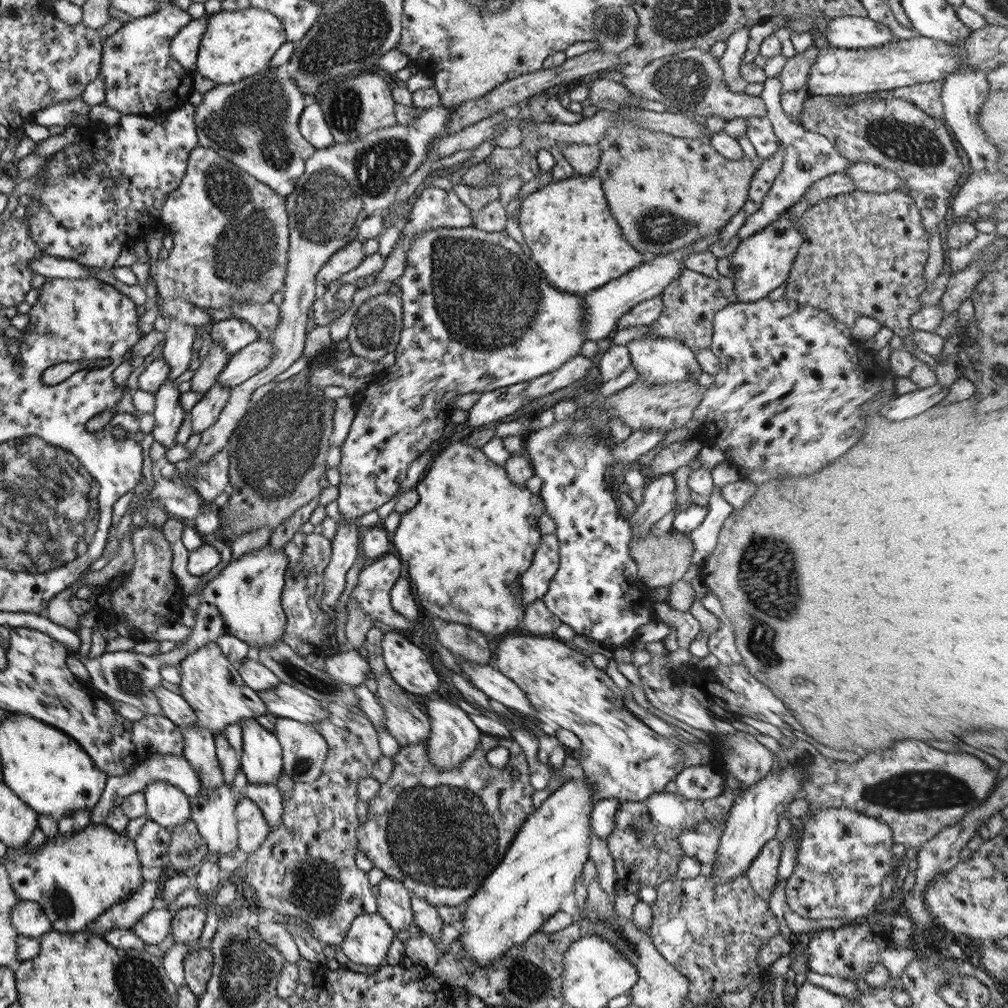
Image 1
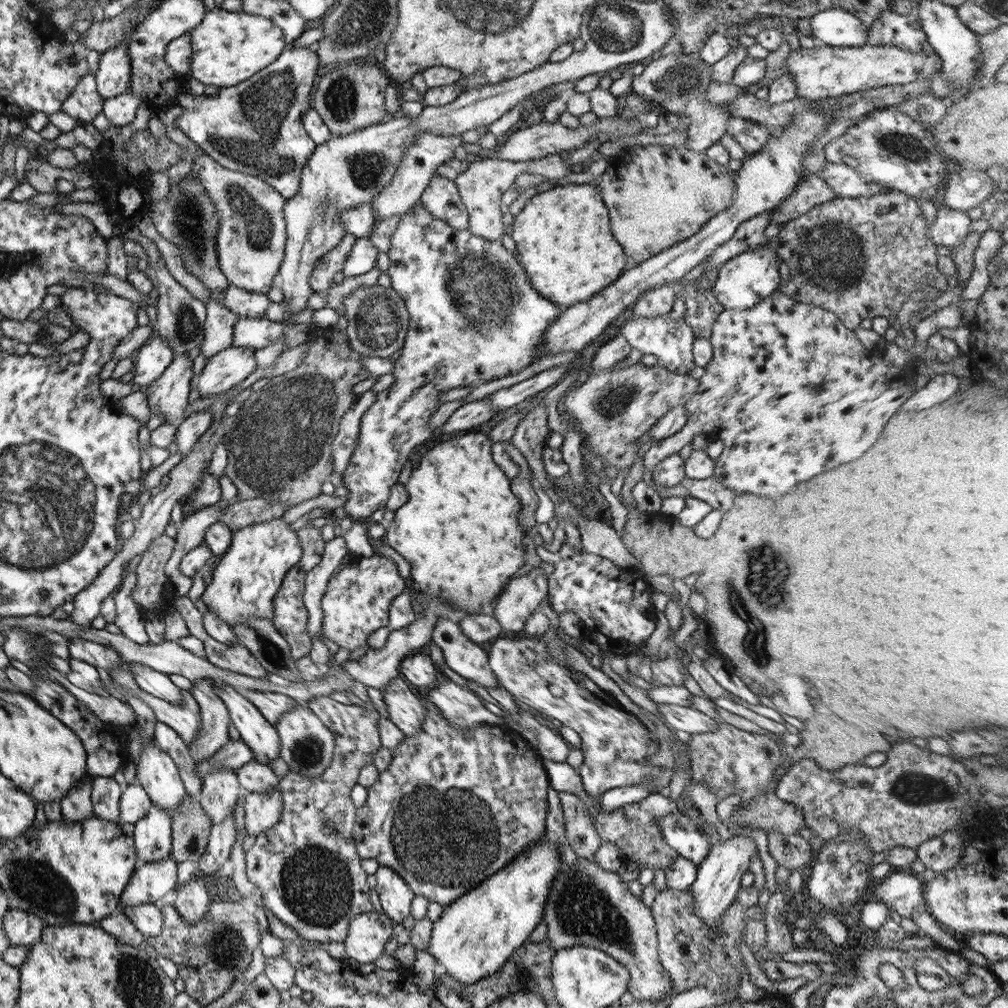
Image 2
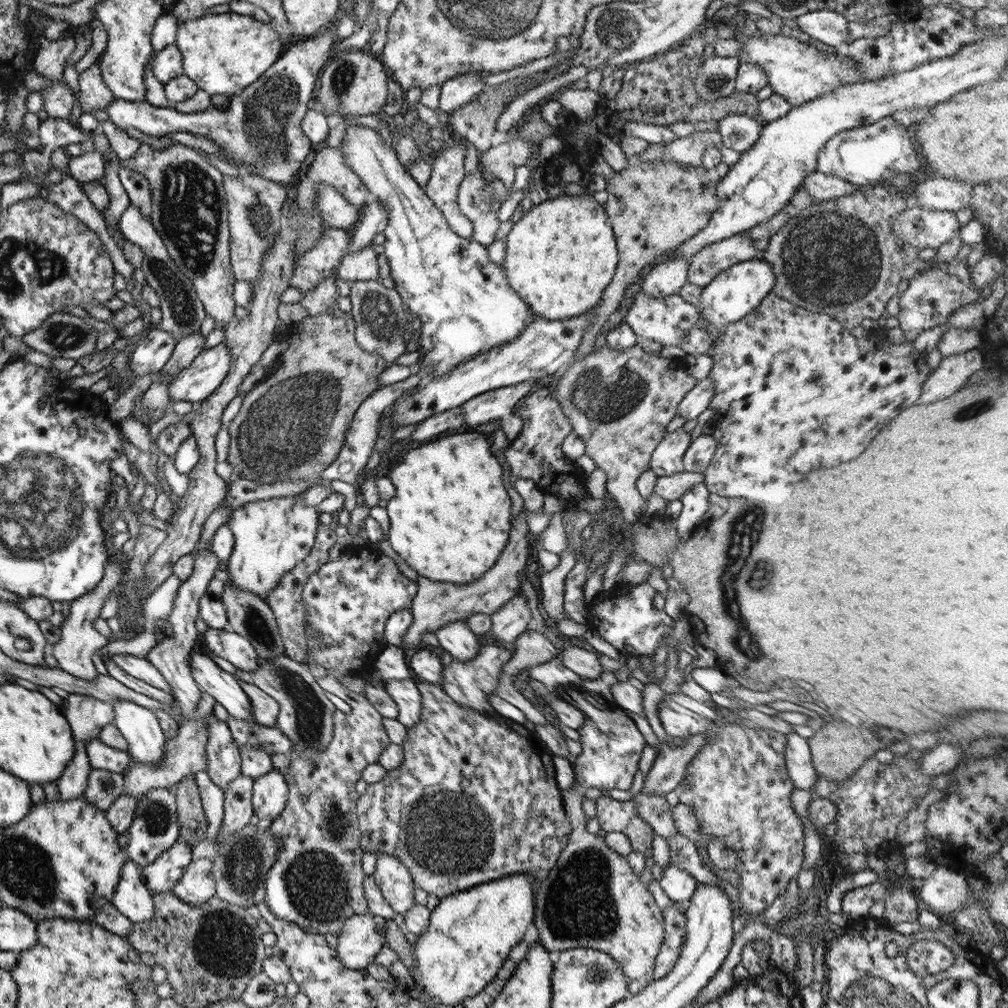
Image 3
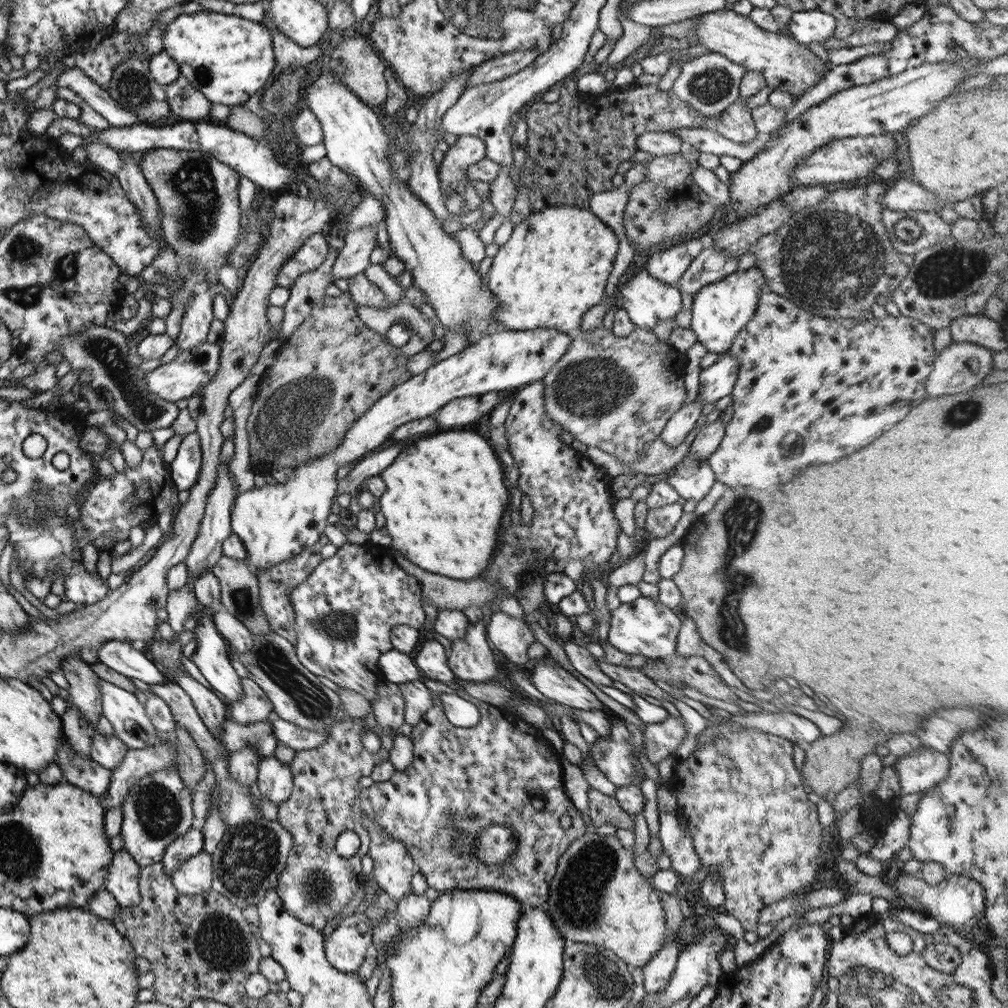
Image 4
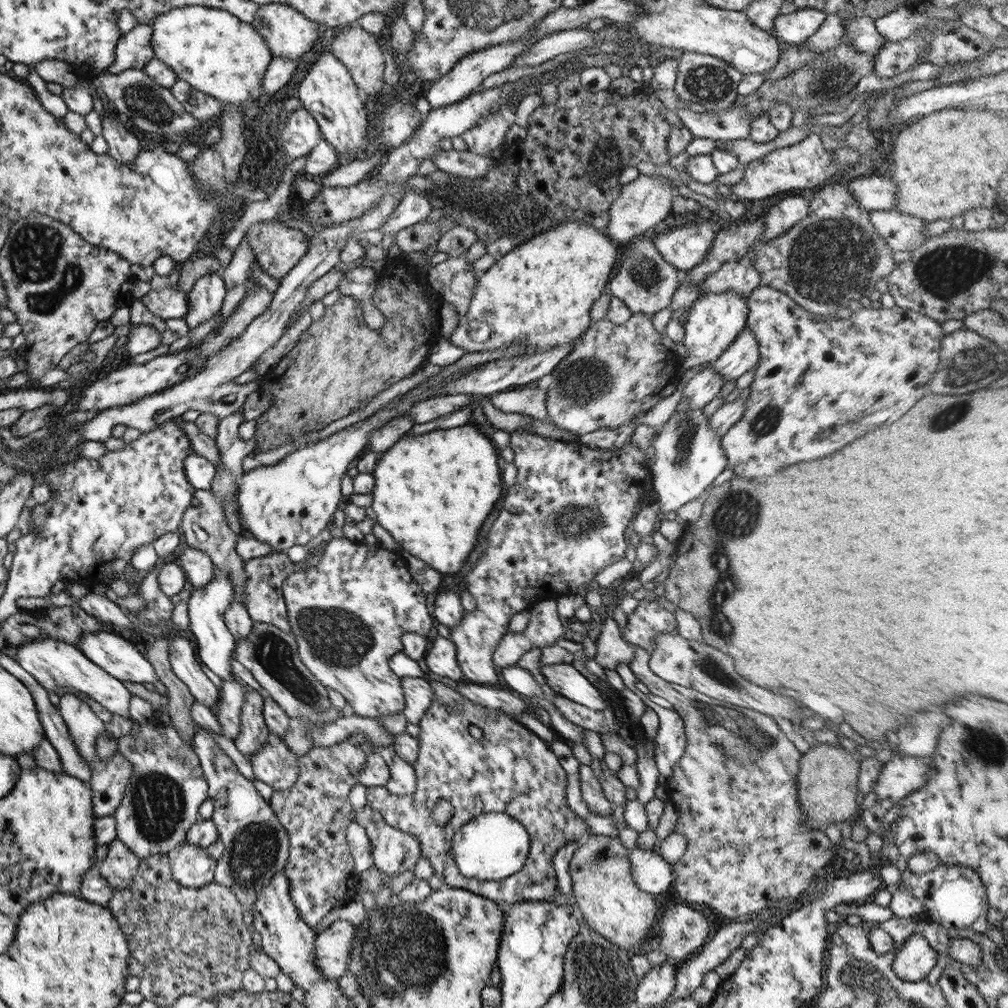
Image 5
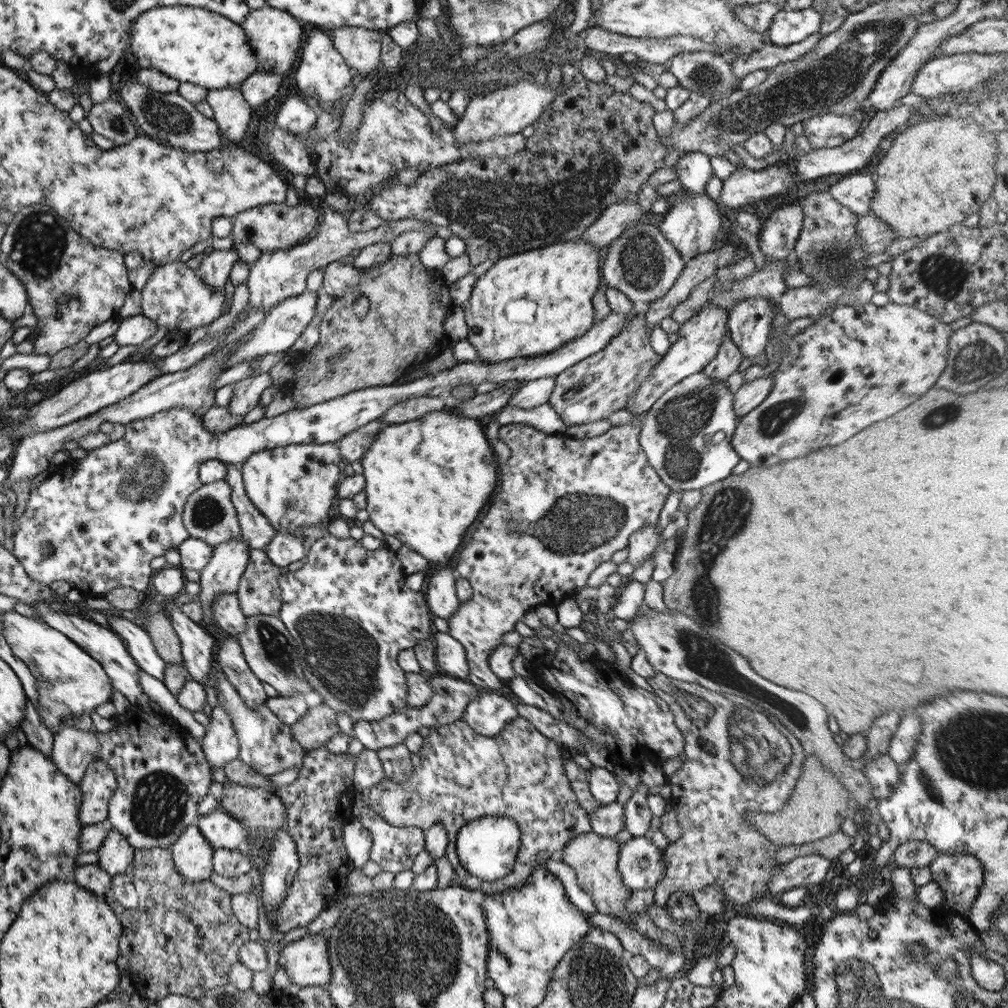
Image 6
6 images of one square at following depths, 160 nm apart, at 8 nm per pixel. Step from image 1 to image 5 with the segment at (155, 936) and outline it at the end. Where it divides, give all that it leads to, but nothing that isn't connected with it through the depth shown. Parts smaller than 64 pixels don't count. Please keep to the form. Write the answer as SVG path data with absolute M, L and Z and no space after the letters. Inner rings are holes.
M115 838L107 846L105 858L97 866L99 874L112 888L125 888L132 883L138 859Z

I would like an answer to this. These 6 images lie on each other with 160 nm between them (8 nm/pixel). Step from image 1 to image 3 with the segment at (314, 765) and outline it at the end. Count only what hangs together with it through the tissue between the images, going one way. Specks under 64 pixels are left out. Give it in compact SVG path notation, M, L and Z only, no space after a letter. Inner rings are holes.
M278 654L273 658L260 658L260 656L257 658L258 667L249 672L251 675L250 683L261 690L265 696L277 701L278 715L275 719L275 726L291 742L288 753L294 752L299 758L303 758L304 762L307 758L314 758L318 752L323 752L326 749L332 738L332 716L335 707L325 697L325 693L323 693L325 690L316 683L316 679L309 673L306 664L295 662L285 654Z

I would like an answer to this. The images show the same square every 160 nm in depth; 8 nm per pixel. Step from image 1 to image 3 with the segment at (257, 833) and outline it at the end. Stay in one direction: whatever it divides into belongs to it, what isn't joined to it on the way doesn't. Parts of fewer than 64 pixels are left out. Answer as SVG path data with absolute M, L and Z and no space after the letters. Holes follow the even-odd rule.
M272 769L253 781L251 792L252 814L259 821L273 821L283 810L288 796L288 788L282 772Z

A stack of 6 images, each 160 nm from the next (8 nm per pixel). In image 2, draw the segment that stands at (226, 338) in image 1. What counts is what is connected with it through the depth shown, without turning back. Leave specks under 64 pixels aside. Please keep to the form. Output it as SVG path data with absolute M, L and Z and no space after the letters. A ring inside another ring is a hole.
M238 318L232 328L232 346L261 350L281 338L288 328L265 318Z

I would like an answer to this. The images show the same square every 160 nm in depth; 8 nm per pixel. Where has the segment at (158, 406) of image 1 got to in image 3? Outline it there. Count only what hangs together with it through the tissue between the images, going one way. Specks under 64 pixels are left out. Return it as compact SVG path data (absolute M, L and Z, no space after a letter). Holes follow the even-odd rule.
M199 329L179 339L174 345L169 361L162 367L161 381L165 384L169 383L169 380L173 379L173 375L177 375L177 372L189 366L193 358L204 350L205 341L205 338L201 337Z

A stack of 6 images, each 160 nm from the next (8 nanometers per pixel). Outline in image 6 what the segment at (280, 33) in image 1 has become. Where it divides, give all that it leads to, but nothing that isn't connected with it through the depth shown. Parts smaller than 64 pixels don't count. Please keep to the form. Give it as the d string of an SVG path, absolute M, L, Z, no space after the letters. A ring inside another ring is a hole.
M162 6L138 14L130 24L128 47L138 69L154 68L178 83L189 82L207 90L239 88L245 78L258 70L256 54L241 27L219 13L199 7Z

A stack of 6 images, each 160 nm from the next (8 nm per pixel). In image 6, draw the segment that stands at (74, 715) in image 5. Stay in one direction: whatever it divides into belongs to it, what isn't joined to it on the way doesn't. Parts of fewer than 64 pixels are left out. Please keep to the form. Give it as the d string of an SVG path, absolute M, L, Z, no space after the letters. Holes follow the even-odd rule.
M83 720L64 726L52 735L50 761L57 770L78 785L86 766L98 757L98 738L93 726L85 727Z

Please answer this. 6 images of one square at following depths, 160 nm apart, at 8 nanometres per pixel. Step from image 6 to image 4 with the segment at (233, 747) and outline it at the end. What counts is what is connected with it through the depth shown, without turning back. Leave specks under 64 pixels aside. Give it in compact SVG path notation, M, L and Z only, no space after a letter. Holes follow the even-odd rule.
M250 678L240 679L243 696L227 706L227 719L246 725L260 720L268 720L273 707L266 694Z

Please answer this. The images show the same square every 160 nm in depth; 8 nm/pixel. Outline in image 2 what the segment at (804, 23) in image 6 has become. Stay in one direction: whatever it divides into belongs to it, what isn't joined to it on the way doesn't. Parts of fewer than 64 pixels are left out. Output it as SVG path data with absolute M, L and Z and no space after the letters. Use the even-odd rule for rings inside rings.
M827 9L808 18L812 36L818 44L835 47L858 47L867 42L868 30L858 16L843 9Z

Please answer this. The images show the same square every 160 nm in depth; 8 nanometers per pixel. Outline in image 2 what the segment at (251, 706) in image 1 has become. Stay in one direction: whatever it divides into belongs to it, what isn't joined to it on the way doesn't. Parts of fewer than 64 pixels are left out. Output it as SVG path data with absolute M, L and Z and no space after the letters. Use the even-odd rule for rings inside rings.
M197 679L188 690L198 706L200 729L193 742L187 744L188 753L197 762L209 758L228 740L230 718L225 703L217 696L211 679Z

